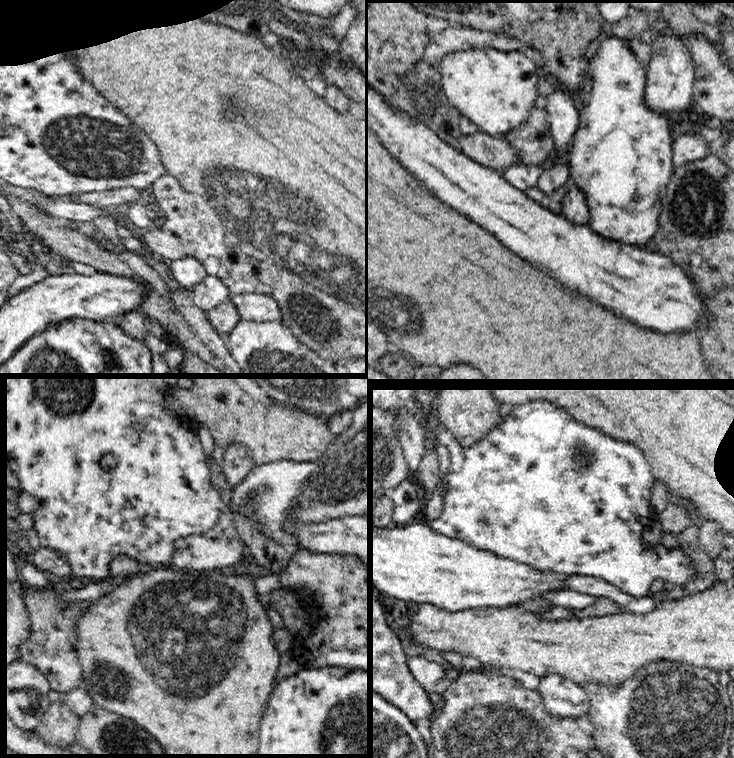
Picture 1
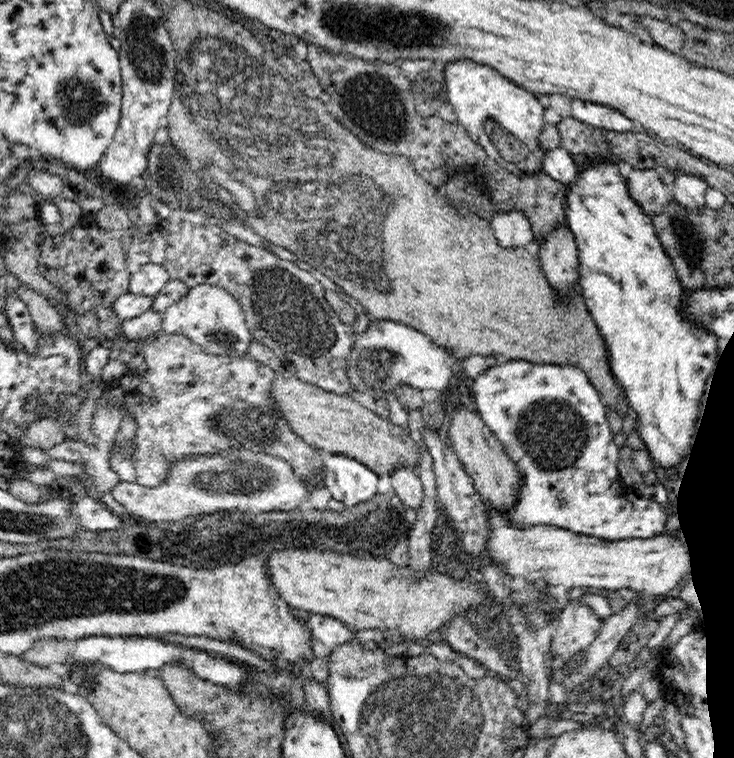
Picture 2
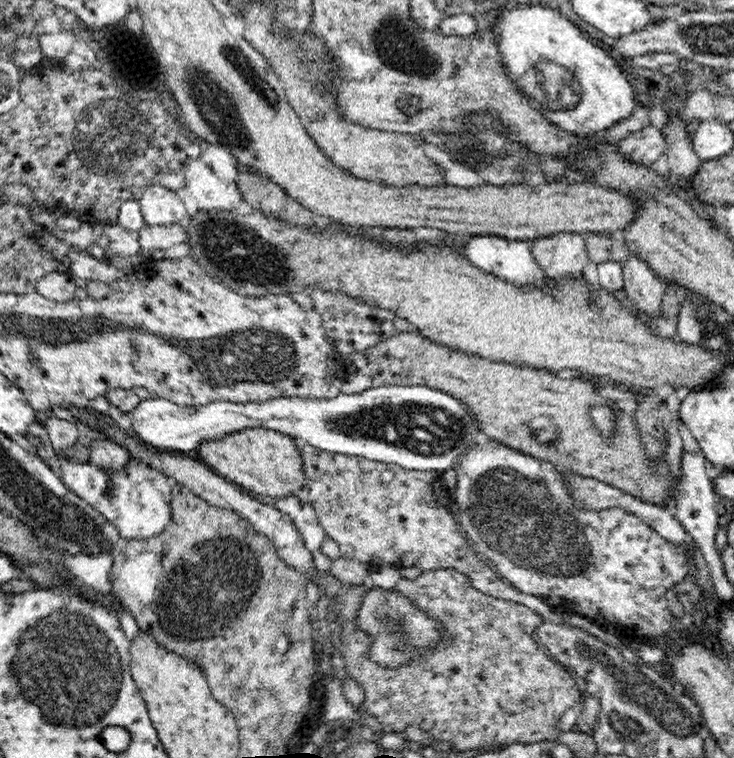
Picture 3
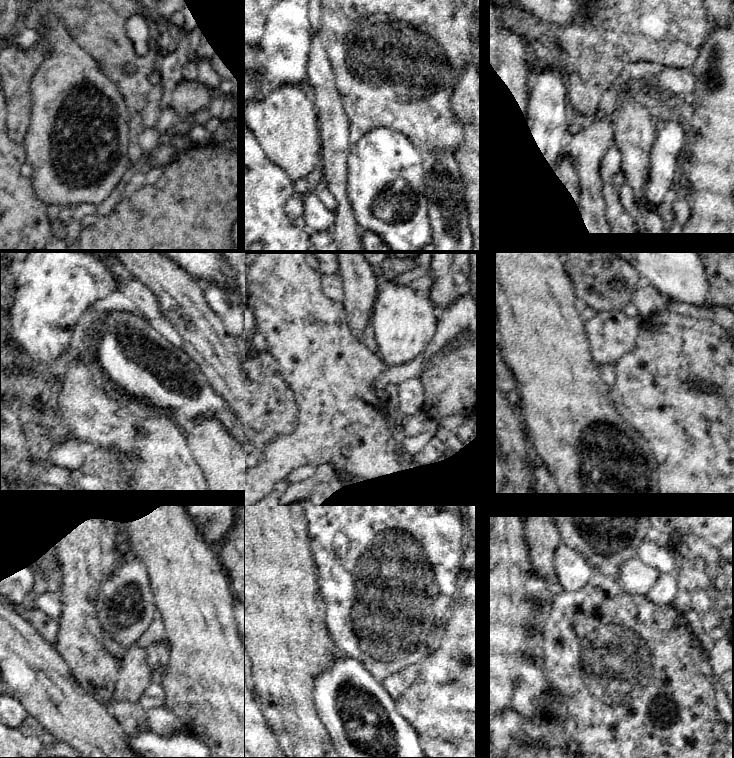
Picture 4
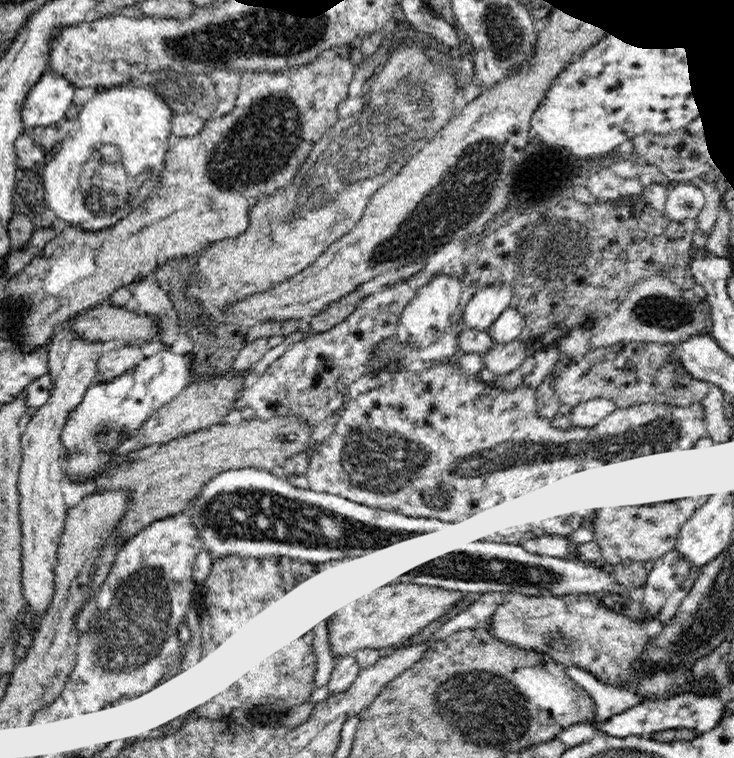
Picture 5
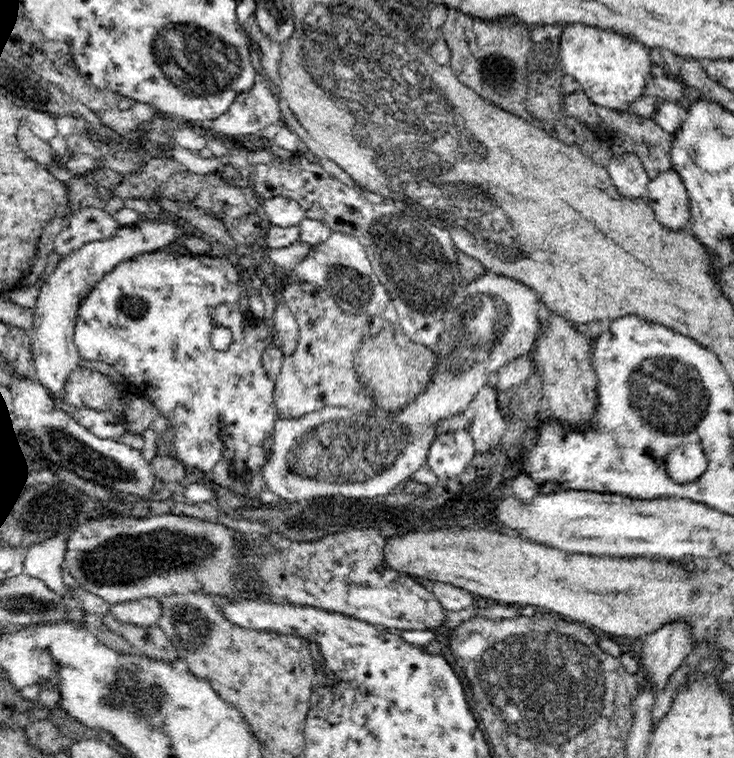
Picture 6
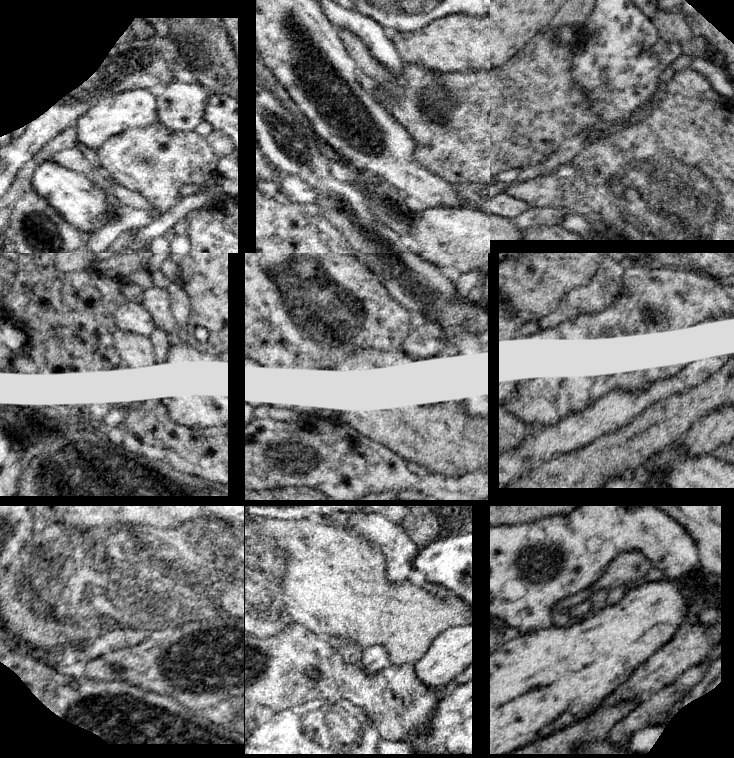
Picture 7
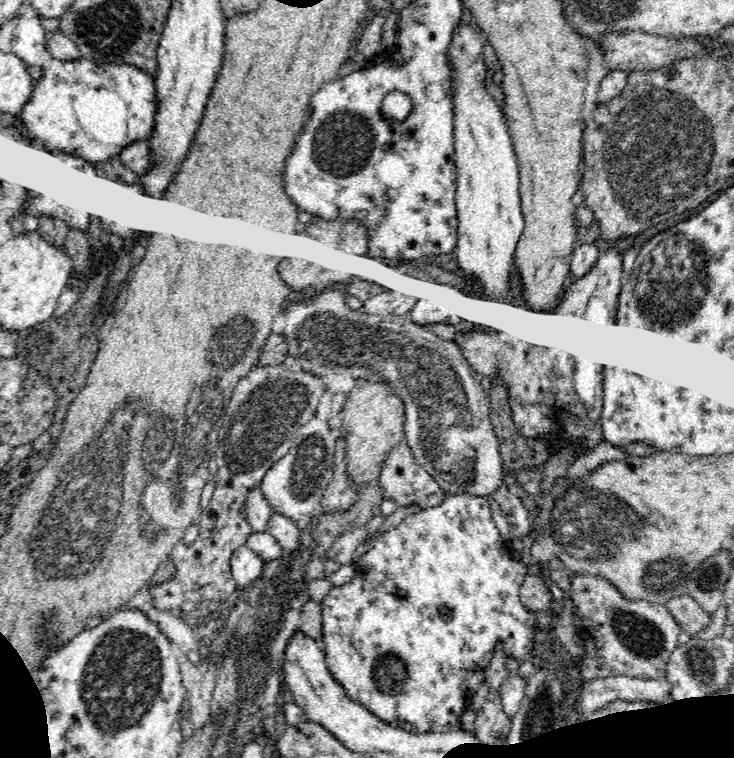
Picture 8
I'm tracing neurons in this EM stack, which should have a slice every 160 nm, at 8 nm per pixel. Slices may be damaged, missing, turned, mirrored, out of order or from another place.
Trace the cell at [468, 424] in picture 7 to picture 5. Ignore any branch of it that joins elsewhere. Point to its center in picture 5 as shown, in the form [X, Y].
[167, 482]

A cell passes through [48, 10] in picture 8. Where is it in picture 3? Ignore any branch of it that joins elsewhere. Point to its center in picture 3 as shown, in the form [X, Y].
[712, 140]

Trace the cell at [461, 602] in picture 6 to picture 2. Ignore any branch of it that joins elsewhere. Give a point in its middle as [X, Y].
[333, 633]

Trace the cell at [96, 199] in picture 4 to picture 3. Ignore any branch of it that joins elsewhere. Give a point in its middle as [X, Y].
[399, 629]

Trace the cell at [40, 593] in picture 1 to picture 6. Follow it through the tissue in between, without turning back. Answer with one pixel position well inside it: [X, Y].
[120, 559]

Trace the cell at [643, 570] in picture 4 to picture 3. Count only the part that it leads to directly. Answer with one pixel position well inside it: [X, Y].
[160, 206]

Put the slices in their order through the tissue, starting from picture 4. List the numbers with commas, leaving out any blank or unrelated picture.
4, 3, 5, 7, 2, 6, 8, 1

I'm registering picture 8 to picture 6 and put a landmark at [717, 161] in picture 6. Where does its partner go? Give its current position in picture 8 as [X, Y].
[110, 108]

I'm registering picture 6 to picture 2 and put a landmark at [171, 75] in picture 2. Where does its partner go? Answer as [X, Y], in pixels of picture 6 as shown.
[293, 38]

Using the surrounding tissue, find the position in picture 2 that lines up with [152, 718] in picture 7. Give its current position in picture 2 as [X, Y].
[373, 41]

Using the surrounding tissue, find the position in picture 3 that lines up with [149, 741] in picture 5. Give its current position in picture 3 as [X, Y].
[526, 596]

